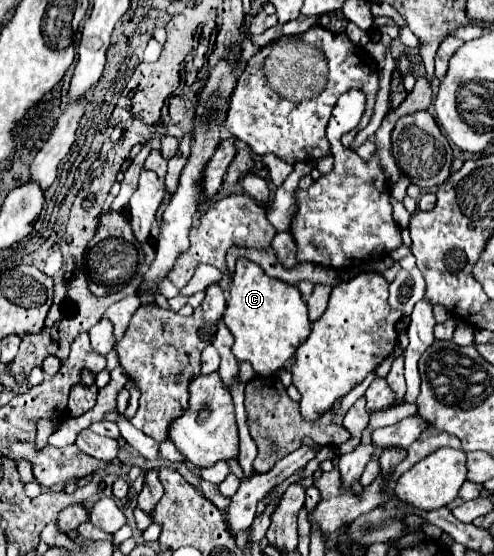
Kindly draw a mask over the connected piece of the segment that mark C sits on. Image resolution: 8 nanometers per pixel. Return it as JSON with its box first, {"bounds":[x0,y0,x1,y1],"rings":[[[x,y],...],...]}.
{"bounds":[223,258,311,376],"rings":[[[245,258],[237,260],[223,320],[235,336],[233,356],[239,362],[251,362],[259,376],[271,376],[279,370],[311,332],[307,306],[303,304],[297,286],[267,276],[257,264]]]}

